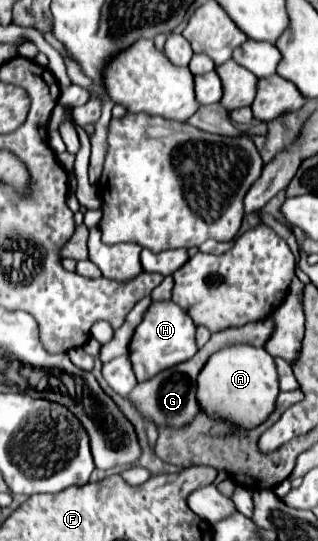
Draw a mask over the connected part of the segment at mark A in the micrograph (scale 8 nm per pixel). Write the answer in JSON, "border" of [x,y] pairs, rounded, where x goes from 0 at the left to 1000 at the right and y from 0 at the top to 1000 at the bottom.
{"border":[[[786,636],[704,640],[673,651],[623,691],[623,743],[629,754],[667,762],[679,773],[730,776],[761,791],[799,791],[824,784],[862,758],[874,732],[874,691],[862,662],[830,647]]]}

